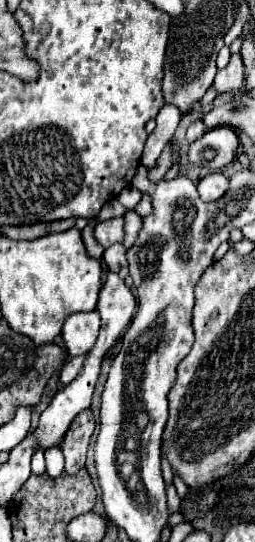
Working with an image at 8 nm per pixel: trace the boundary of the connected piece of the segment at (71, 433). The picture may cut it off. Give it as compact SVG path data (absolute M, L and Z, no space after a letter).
M84 410L76 416L76 422L68 428L68 434L64 436L62 442L62 452L66 458L66 474L76 474L80 468L84 468L86 462L86 452L88 452L88 442L90 436L96 428L96 420L92 416L92 410Z

